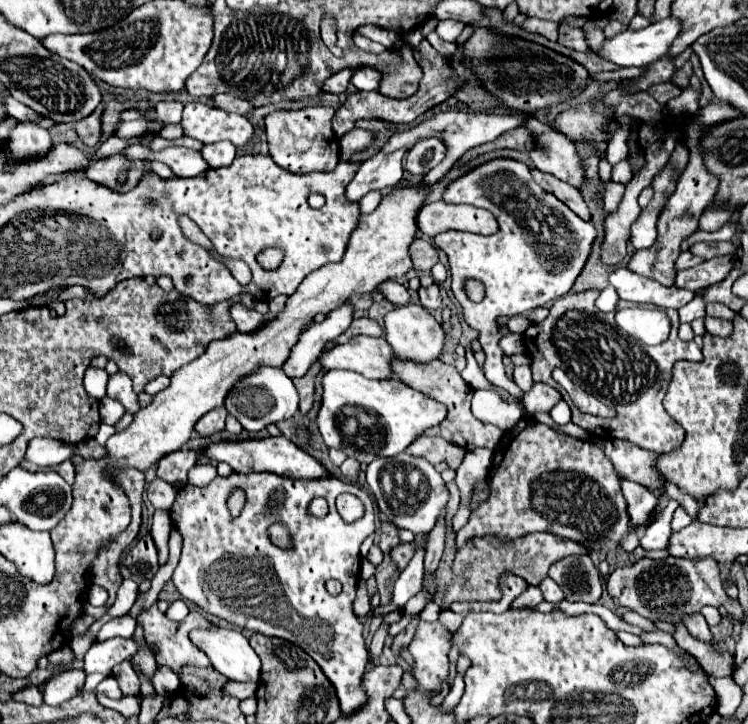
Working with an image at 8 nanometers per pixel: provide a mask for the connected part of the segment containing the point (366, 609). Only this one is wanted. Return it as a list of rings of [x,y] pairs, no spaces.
[[[360,579],[358,581],[358,595],[356,595],[356,601],[354,601],[354,613],[358,617],[366,617],[370,611],[372,611],[372,607],[370,607],[370,595],[366,591],[364,579]]]

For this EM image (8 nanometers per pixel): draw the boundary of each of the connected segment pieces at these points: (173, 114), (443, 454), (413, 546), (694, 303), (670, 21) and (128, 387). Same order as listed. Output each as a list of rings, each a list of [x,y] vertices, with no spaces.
[[[158,101],[156,103],[156,113],[162,123],[180,123],[182,119],[182,101]]]
[[[418,437],[406,451],[414,457],[424,457],[432,465],[446,461],[452,469],[458,469],[458,465],[466,455],[464,447],[458,447],[456,443],[448,443],[446,439],[436,437]]]
[[[414,541],[414,543],[398,543],[398,545],[390,551],[390,559],[392,559],[392,563],[394,563],[400,571],[404,571],[406,565],[408,565],[408,561],[414,557],[416,549],[418,549],[418,543],[416,543],[416,541]]]
[[[694,297],[688,305],[684,305],[684,307],[678,309],[678,313],[680,313],[680,323],[692,323],[692,321],[698,319],[698,317],[706,317],[704,307],[706,307],[704,301],[702,301],[700,297]]]
[[[666,17],[662,21],[650,23],[642,31],[628,29],[624,33],[618,33],[614,39],[604,43],[600,55],[622,67],[630,67],[630,65],[646,67],[656,59],[668,55],[680,31],[682,31],[680,19]]]
[[[116,373],[108,379],[108,397],[120,401],[124,405],[126,413],[138,413],[140,411],[138,395],[132,389],[132,381],[124,373]]]

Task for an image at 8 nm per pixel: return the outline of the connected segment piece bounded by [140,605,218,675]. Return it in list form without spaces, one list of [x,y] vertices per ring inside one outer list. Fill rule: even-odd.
[[[150,607],[146,613],[140,615],[140,623],[144,625],[144,639],[146,643],[150,643],[154,649],[156,649],[156,663],[158,667],[170,667],[176,675],[180,673],[180,669],[184,665],[194,665],[194,667],[212,667],[208,655],[204,655],[202,649],[198,649],[192,639],[190,639],[190,631],[192,629],[212,629],[212,627],[218,627],[216,623],[208,621],[202,613],[198,611],[190,611],[190,615],[182,621],[182,623],[176,623],[176,621],[170,621],[166,619],[166,615],[162,611],[158,611],[158,607]]]

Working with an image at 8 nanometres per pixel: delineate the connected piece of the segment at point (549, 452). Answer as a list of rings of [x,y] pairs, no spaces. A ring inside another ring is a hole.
[[[520,419],[518,425],[506,431],[494,449],[492,465],[488,471],[488,499],[482,501],[470,515],[470,521],[458,531],[452,551],[458,553],[468,541],[476,537],[496,537],[500,543],[512,543],[528,533],[554,533],[564,539],[572,539],[586,547],[590,553],[608,555],[620,547],[620,541],[630,533],[628,505],[622,493],[620,477],[614,473],[604,451],[590,443],[554,431],[552,427]]]

